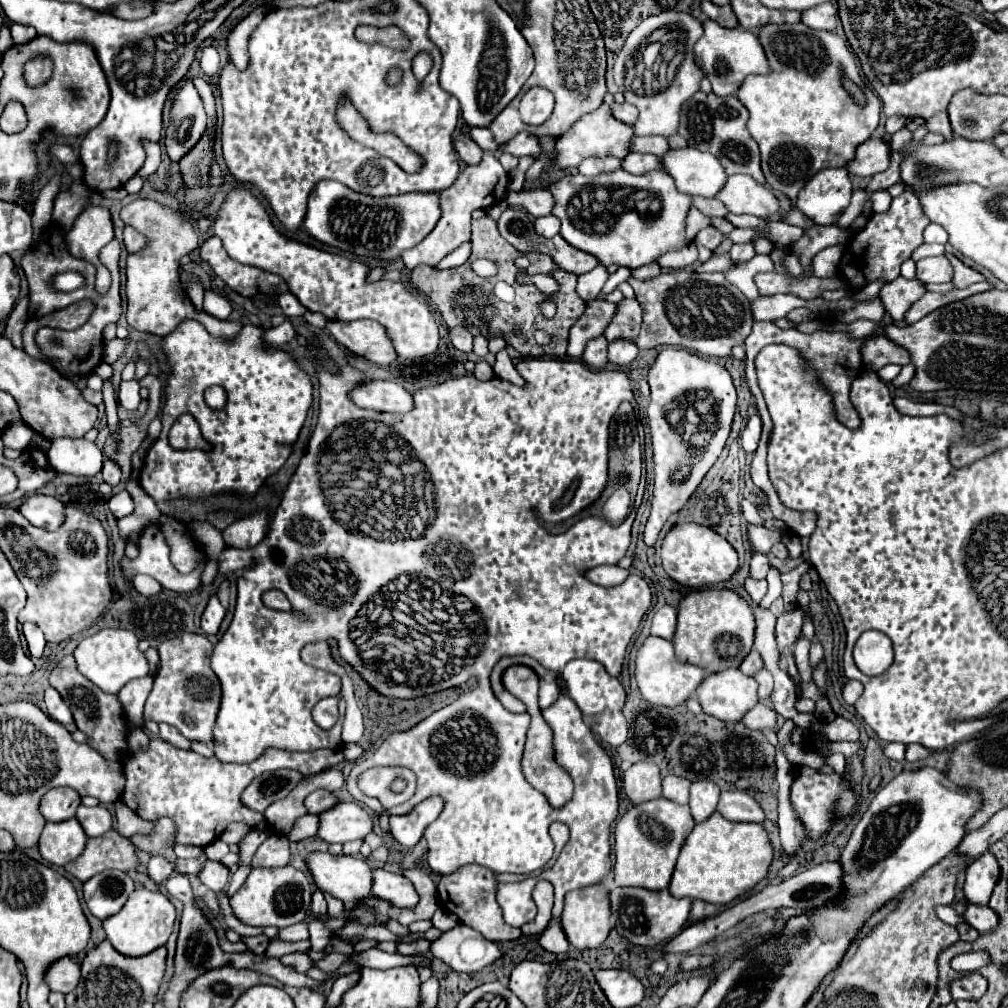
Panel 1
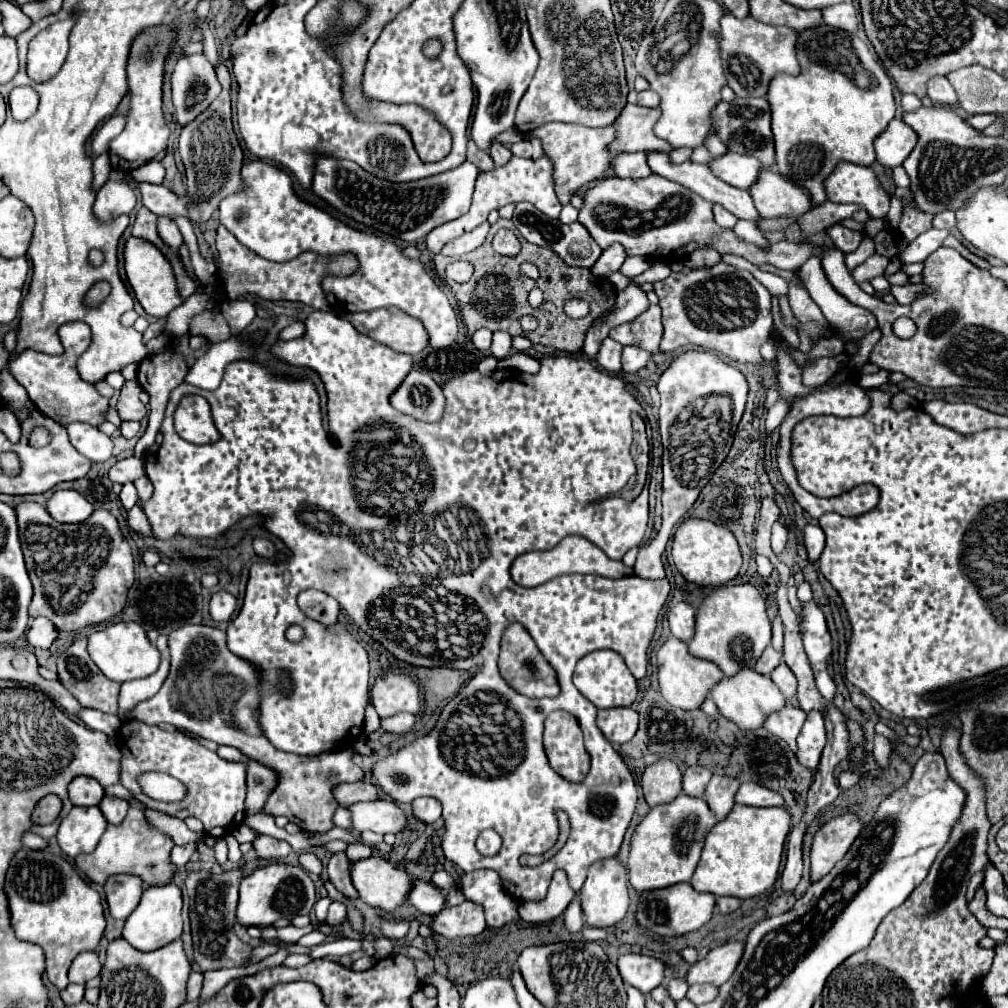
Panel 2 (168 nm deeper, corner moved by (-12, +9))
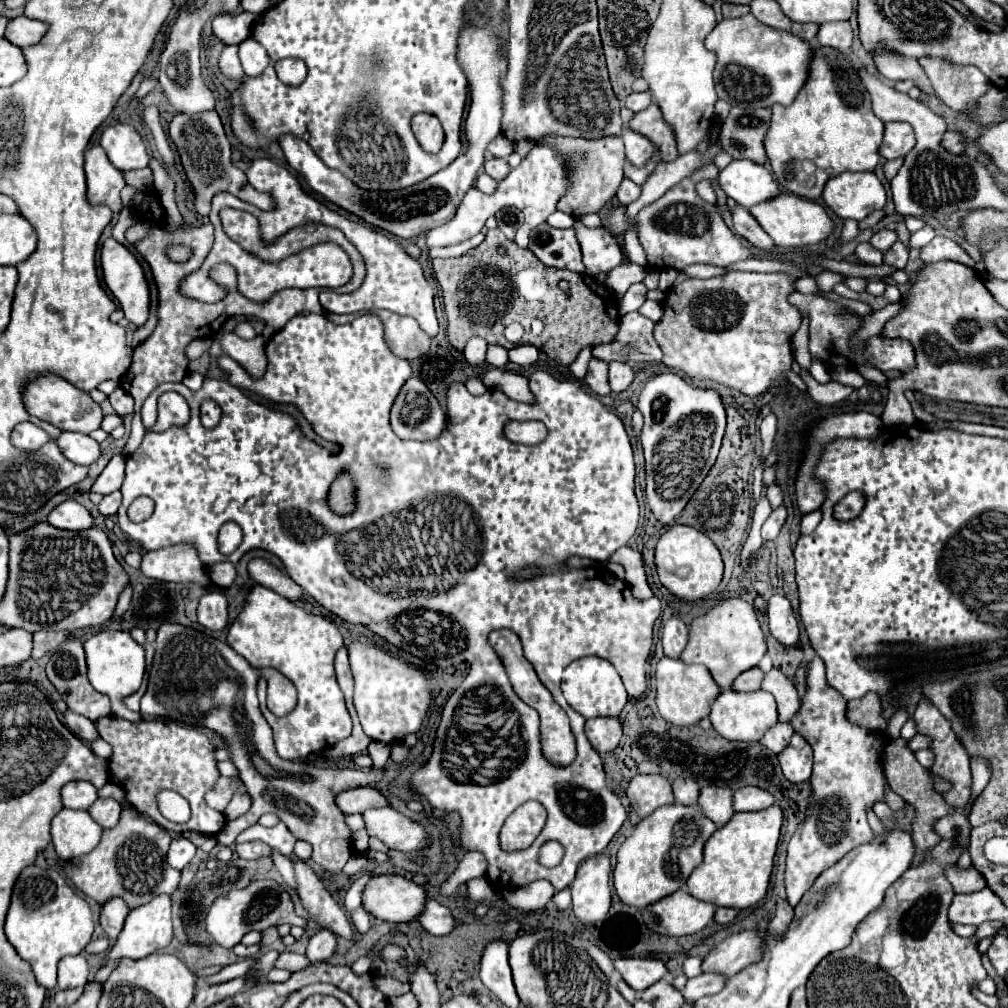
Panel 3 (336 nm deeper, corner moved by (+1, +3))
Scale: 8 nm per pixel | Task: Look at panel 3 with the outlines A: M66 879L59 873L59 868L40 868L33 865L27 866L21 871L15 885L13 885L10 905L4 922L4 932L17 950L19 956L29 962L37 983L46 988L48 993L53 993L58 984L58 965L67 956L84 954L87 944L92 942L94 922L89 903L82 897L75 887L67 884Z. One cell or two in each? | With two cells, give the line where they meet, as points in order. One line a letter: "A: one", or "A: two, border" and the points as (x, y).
A: one

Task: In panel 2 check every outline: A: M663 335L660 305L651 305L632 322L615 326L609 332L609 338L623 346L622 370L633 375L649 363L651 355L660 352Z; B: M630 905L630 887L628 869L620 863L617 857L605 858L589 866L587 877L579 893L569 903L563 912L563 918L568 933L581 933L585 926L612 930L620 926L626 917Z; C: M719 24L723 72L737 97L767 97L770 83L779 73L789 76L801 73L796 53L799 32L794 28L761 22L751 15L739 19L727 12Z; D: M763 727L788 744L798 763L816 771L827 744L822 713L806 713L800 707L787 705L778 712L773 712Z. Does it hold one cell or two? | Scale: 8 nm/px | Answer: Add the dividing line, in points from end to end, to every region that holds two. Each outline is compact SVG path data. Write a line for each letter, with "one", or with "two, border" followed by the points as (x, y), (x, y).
A: two, border (623, 347), (625, 345), (635, 345), (651, 354)
B: two, border (579, 893), (580, 907), (586, 925)
C: one
D: two, border (807, 713), (796, 737), (795, 752)

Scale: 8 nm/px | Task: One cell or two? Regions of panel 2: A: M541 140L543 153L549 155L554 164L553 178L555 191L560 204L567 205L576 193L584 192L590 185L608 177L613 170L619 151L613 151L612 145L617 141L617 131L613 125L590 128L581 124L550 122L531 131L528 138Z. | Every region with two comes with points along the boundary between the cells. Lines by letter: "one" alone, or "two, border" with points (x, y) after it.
A: one

